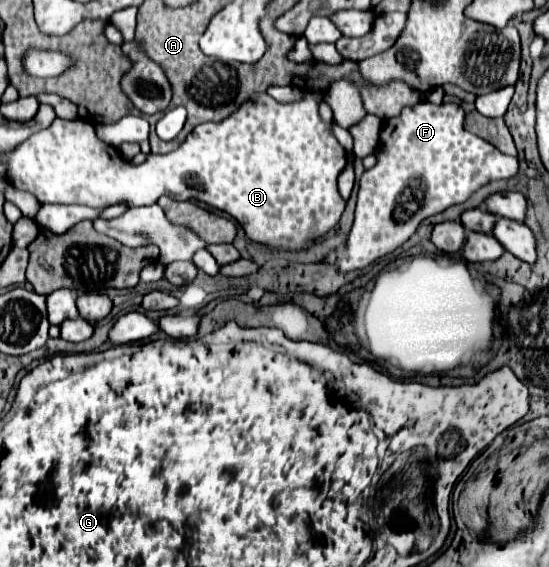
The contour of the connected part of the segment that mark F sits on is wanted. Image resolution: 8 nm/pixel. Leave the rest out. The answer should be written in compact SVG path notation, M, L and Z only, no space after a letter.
M420 102L416 106L404 108L398 118L382 122L380 148L376 152L378 164L364 172L358 190L356 202L356 220L352 224L346 254L338 260L338 272L354 272L372 264L376 258L382 258L396 248L400 248L416 232L418 224L428 216L444 212L454 204L466 202L478 188L496 182L508 180L518 174L518 160L506 154L500 154L492 144L484 142L480 136L464 130L464 110L458 104L430 104Z

